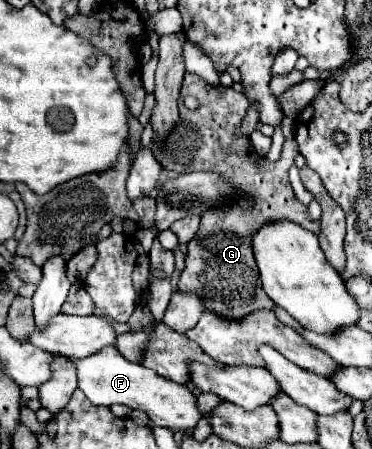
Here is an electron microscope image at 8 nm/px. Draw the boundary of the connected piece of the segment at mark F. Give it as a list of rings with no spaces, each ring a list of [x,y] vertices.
[[[113,346],[103,348],[101,352],[87,356],[87,358],[71,358],[77,376],[79,376],[79,388],[83,394],[95,404],[95,406],[111,406],[111,404],[123,404],[133,410],[145,412],[155,426],[169,428],[173,432],[193,432],[197,422],[203,418],[209,418],[209,414],[201,414],[197,410],[197,396],[181,384],[169,382],[167,378],[161,378],[155,370],[149,370],[141,364],[133,364],[125,360],[119,350]]]

